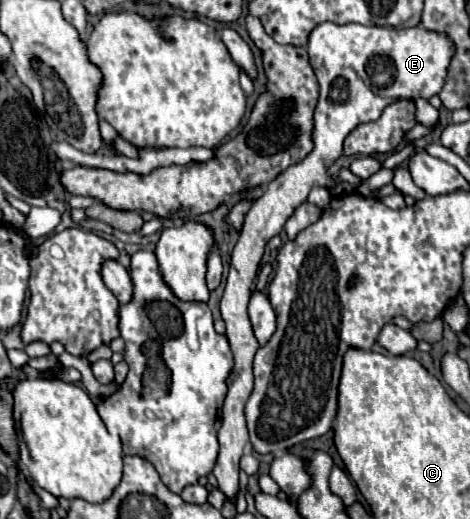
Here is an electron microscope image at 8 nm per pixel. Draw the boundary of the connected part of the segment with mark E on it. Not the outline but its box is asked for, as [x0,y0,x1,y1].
[213,22,453,498]

